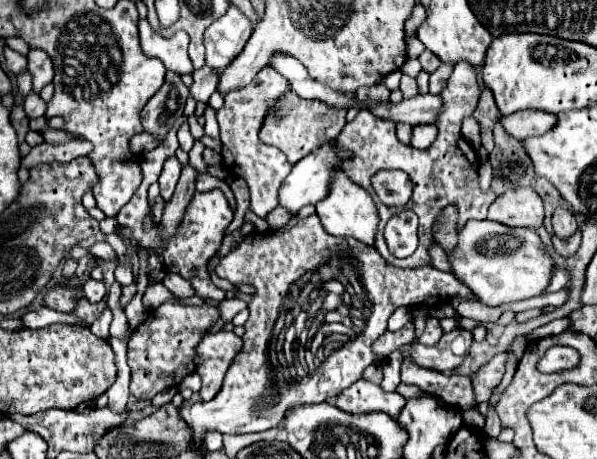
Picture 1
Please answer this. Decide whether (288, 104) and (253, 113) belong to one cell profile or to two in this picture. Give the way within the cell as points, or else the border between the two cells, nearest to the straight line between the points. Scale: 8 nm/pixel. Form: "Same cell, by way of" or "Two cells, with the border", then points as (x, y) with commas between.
Two cells, with the border (291, 91), (284, 92), (284, 95), (281, 95), (271, 109), (269, 109), (269, 113), (264, 118), (263, 126), (259, 131), (259, 139), (261, 140)

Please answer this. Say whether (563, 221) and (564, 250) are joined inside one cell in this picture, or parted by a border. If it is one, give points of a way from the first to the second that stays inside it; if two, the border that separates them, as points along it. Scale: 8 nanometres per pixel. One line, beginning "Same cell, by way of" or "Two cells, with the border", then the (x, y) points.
Two cells, with the border (554, 235), (559, 236), (560, 238), (562, 238), (562, 240), (568, 240), (568, 238), (573, 237), (573, 235), (580, 229)

